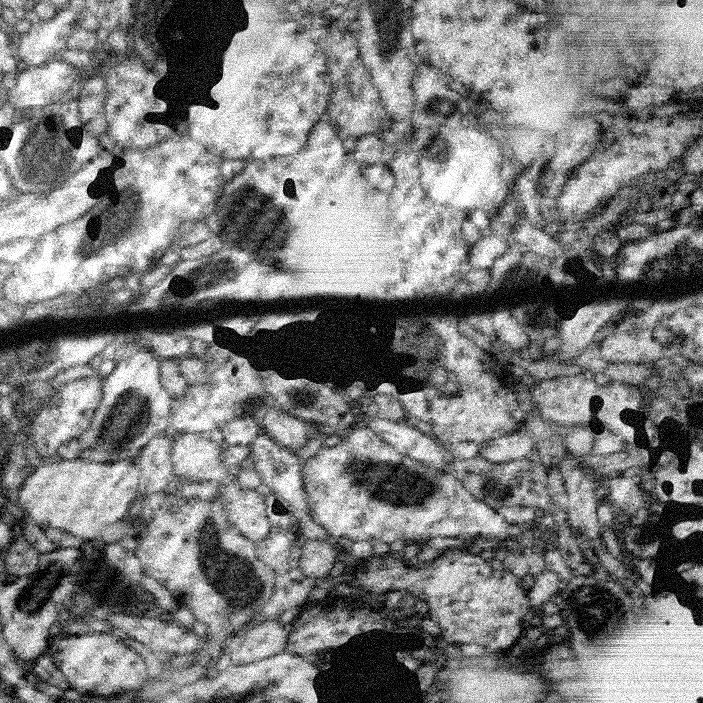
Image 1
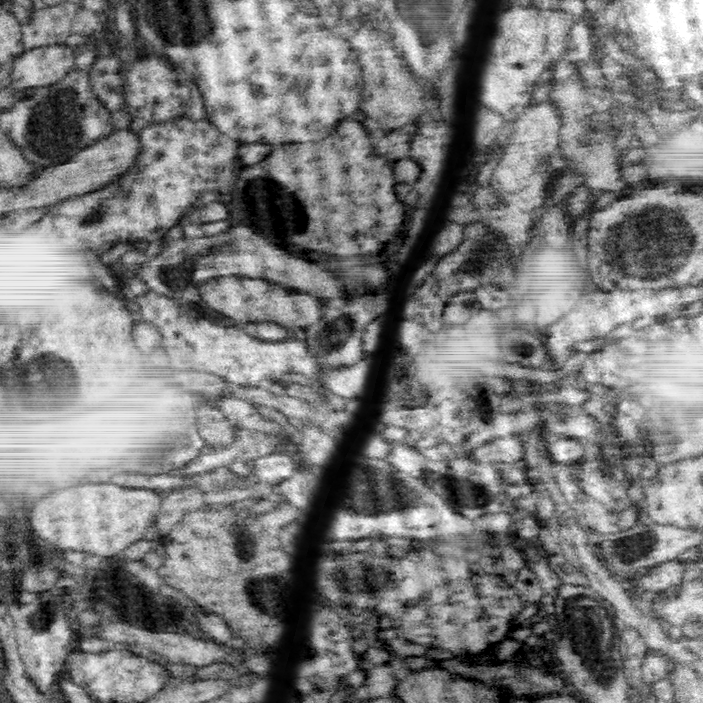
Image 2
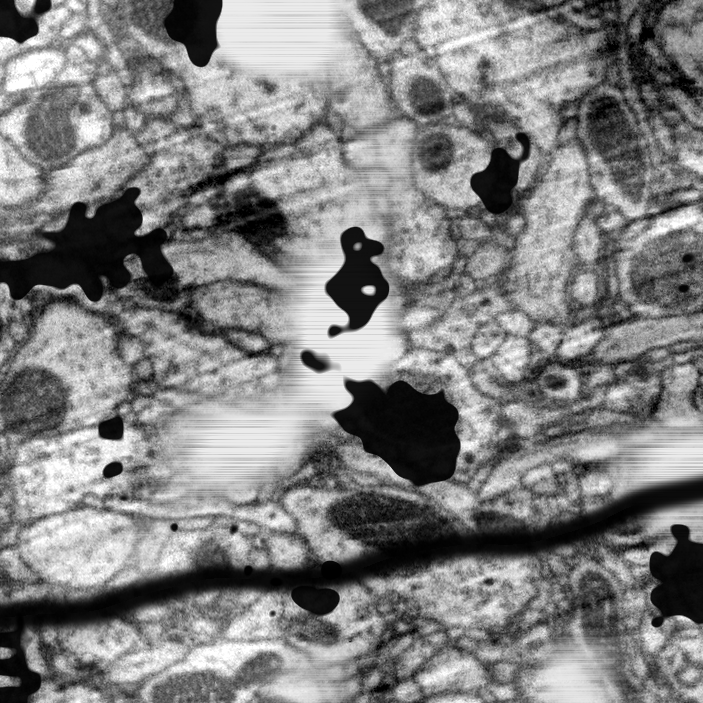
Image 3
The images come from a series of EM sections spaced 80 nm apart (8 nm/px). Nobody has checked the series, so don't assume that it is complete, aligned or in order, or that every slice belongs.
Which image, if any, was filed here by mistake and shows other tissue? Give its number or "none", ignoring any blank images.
none

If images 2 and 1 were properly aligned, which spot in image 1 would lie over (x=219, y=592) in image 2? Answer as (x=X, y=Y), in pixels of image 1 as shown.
(x=189, y=574)

